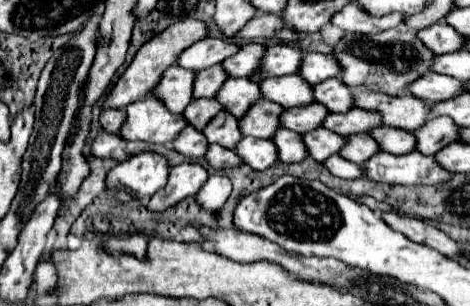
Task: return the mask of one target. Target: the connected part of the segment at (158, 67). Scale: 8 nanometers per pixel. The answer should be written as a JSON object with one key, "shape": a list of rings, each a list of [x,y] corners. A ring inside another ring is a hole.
{"shape":[[[185,19],[185,21],[179,21],[179,23],[173,23],[169,25],[163,33],[157,33],[151,41],[143,43],[141,49],[135,53],[131,65],[123,71],[123,75],[119,77],[119,81],[113,85],[113,89],[109,91],[109,95],[105,97],[103,101],[103,109],[123,109],[127,107],[129,103],[135,103],[137,99],[143,99],[147,97],[153,87],[159,83],[159,77],[161,73],[175,63],[177,55],[187,49],[189,45],[193,45],[195,41],[199,39],[205,39],[207,37],[207,31],[205,31],[205,25],[201,21],[195,21],[195,19]]]}

